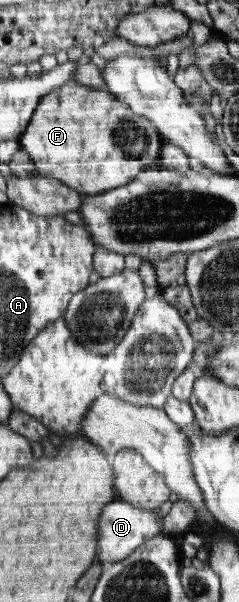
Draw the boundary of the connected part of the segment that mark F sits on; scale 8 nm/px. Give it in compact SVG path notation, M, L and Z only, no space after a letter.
M68 83L52 90L40 99L32 119L20 135L19 144L32 155L36 174L44 177L60 179L62 185L72 187L79 194L93 196L130 184L140 172L161 166L160 151L162 139L156 131L156 126L147 117L132 113L122 100L116 101L115 94L90 85Z

